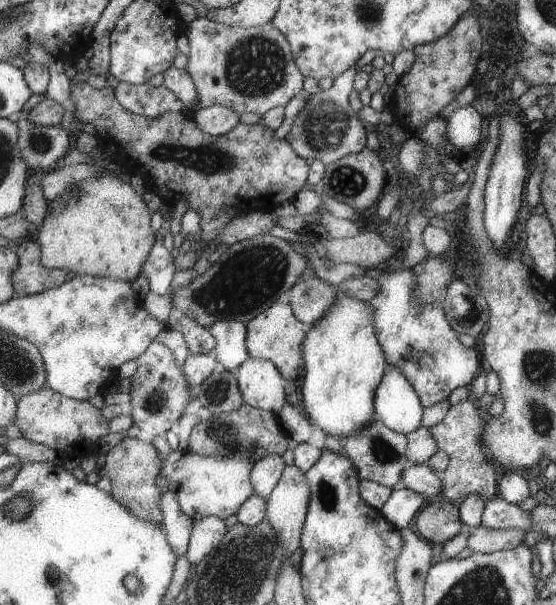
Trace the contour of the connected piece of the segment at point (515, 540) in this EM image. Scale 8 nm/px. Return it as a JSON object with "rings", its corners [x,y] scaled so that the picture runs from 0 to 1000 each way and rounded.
{"rings":[[[863,869],[845,881],[840,904],[847,916],[885,916],[942,901],[942,891],[946,891],[942,874],[903,878]]]}

